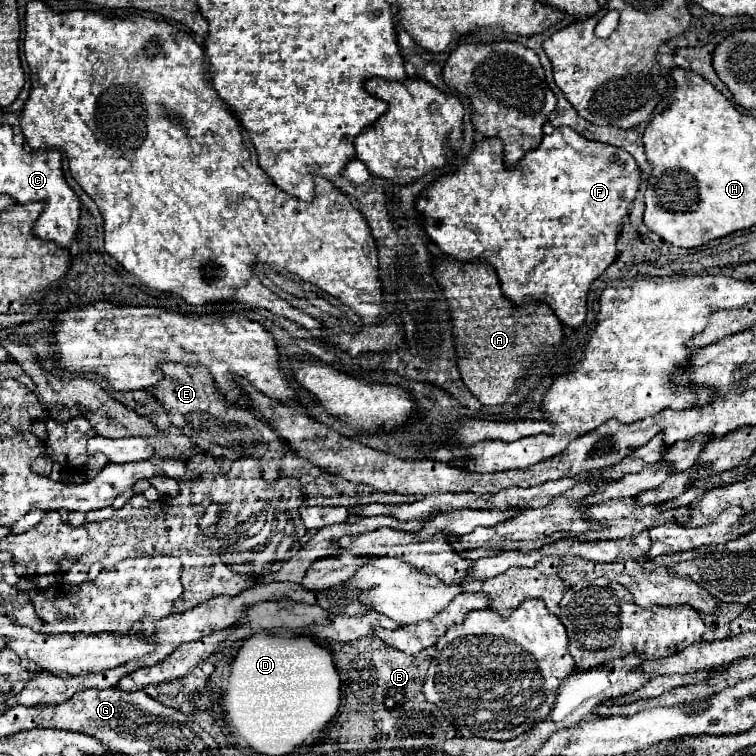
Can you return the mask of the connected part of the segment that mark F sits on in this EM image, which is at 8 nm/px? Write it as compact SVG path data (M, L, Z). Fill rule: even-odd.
M556 128L552 134L544 134L540 146L536 150L528 152L514 168L506 168L504 166L503 143L498 137L476 140L474 146L472 146L472 152L466 158L466 162L456 172L440 176L436 182L432 182L418 196L418 200L416 200L416 212L422 216L422 226L424 226L426 234L430 236L430 240L442 252L446 252L446 254L450 254L450 256L454 256L458 260L484 258L488 264L492 264L496 268L502 292L512 302L522 304L526 298L542 300L542 302L546 302L554 310L554 314L560 318L562 324L566 324L570 328L578 328L584 322L584 318L586 318L586 294L588 294L590 284L616 260L618 224L624 222L624 218L628 216L628 210L630 210L632 200L636 198L638 186L640 186L640 172L638 172L638 166L636 166L634 158L626 150L620 150L620 148L610 146L610 144L600 144L600 142L586 140L582 134L574 132L572 128Z

